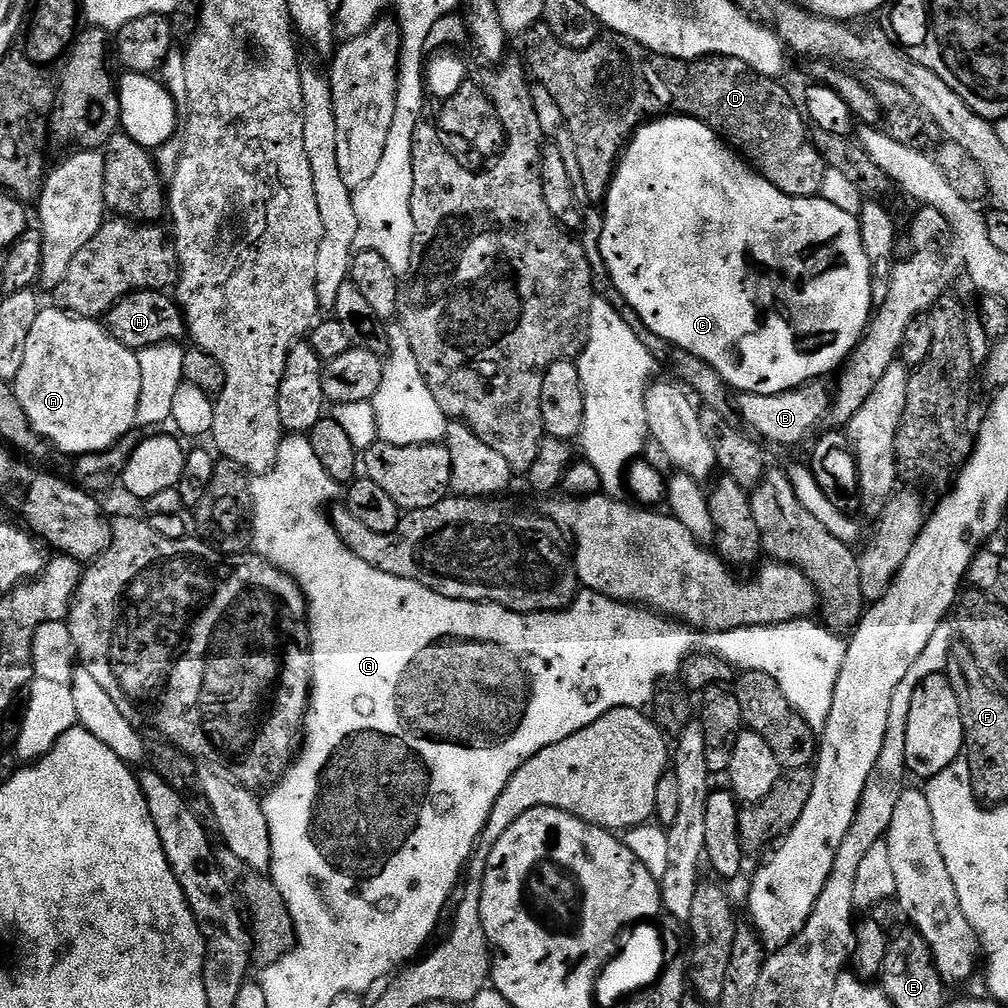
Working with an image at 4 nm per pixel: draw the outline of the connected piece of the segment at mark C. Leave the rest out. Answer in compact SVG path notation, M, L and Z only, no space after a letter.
M665 114L659 118L649 119L633 132L631 140L625 144L619 161L615 165L612 180L608 184L608 192L602 201L602 213L604 225L602 226L600 257L604 263L606 276L612 279L612 284L616 287L615 291L635 310L638 318L642 318L644 325L650 330L654 330L654 334L658 334L658 338L666 338L666 342L670 342L675 348L680 348L688 353L689 356L702 358L707 364L714 366L714 370L718 370L718 374L723 378L724 383L728 385L729 389L735 390L737 393L749 392L750 394L758 394L759 396L762 394L782 394L783 392L790 391L792 388L800 388L803 384L816 382L821 378L828 378L824 376L830 375L829 377L831 377L847 361L848 357L851 356L852 351L855 350L857 344L860 342L861 336L864 335L867 329L870 317L873 315L872 263L870 262L870 258L866 258L866 250L862 246L859 219L850 214L846 214L846 210L838 210L838 206L830 206L830 202L820 199L819 196L787 196L786 194L782 194L782 190L775 188L765 176L761 176L751 164L745 162L733 149L729 148L717 136L713 128L706 126L701 120L696 120L693 116Z

